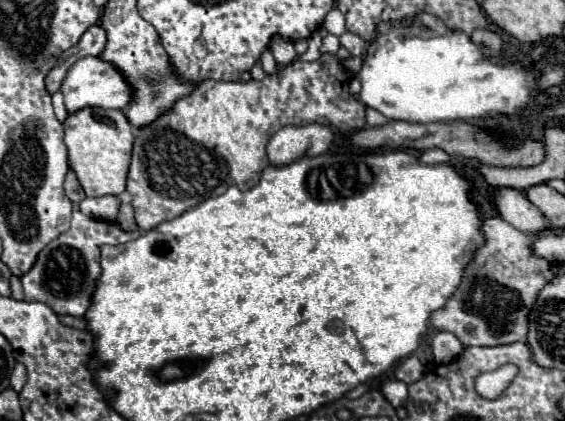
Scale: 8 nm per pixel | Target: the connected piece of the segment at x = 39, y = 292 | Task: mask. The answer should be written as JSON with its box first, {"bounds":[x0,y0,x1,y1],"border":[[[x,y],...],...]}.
{"bounds":[21,209,141,317],"border":[[[75,209],[73,217],[71,217],[71,227],[63,235],[53,239],[39,253],[31,271],[21,277],[25,301],[41,301],[41,303],[47,303],[49,307],[53,307],[55,313],[83,317],[91,303],[91,295],[95,291],[95,279],[101,273],[99,247],[105,243],[109,243],[109,245],[127,243],[131,239],[137,239],[139,235],[141,235],[139,231],[127,233],[117,223],[91,219],[91,217],[83,215],[79,209]]]}

